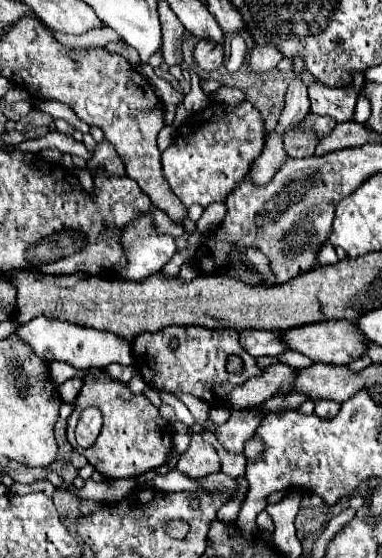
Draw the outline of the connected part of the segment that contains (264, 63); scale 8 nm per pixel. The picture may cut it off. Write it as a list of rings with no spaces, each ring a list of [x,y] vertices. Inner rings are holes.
[[[258,44],[252,48],[250,52],[250,68],[254,72],[266,72],[266,70],[272,70],[276,68],[276,64],[282,60],[282,52],[274,46],[268,46],[268,44]]]

